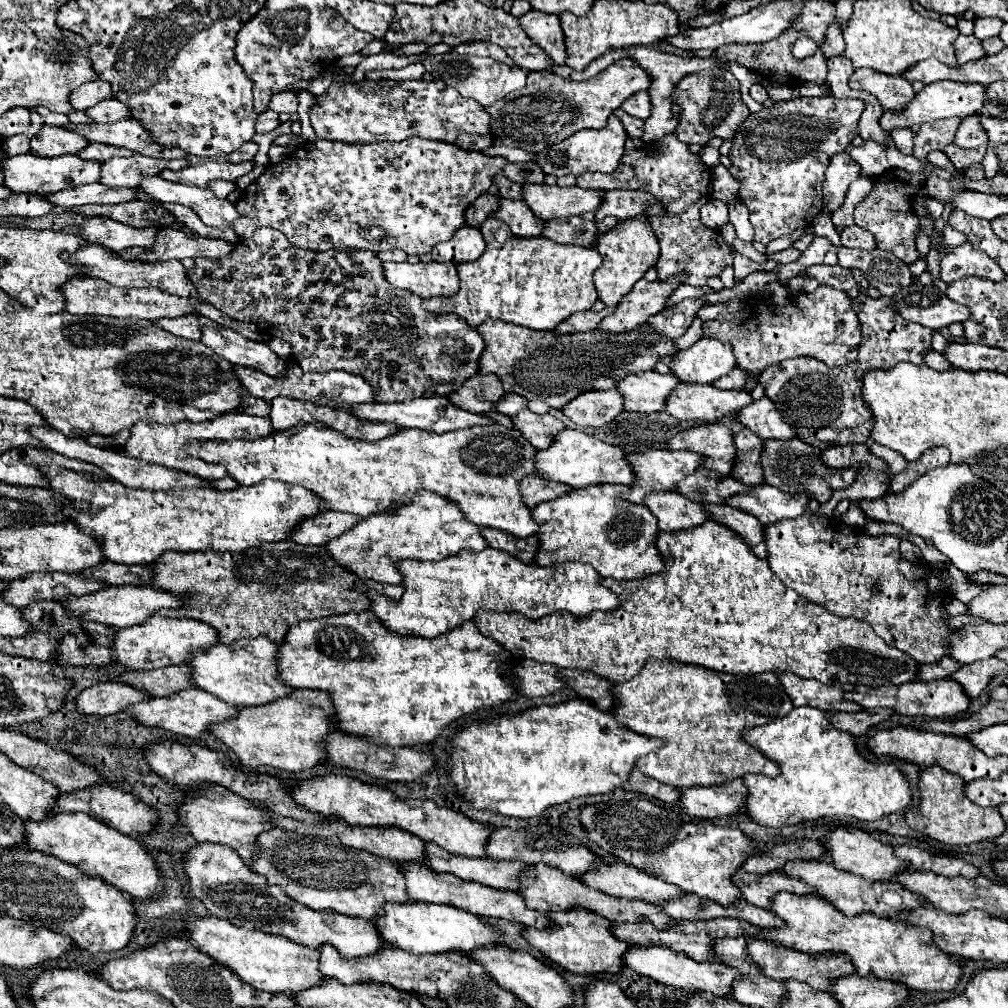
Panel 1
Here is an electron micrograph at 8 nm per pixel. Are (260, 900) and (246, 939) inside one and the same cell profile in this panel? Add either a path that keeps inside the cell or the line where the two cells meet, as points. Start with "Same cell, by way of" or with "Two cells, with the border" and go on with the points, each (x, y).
Two cells, with the border (208, 914), (227, 920), (234, 924), (234, 926), (259, 930), (274, 936), (284, 936), (284, 938), (288, 938), (289, 941), (296, 944), (319, 949)

